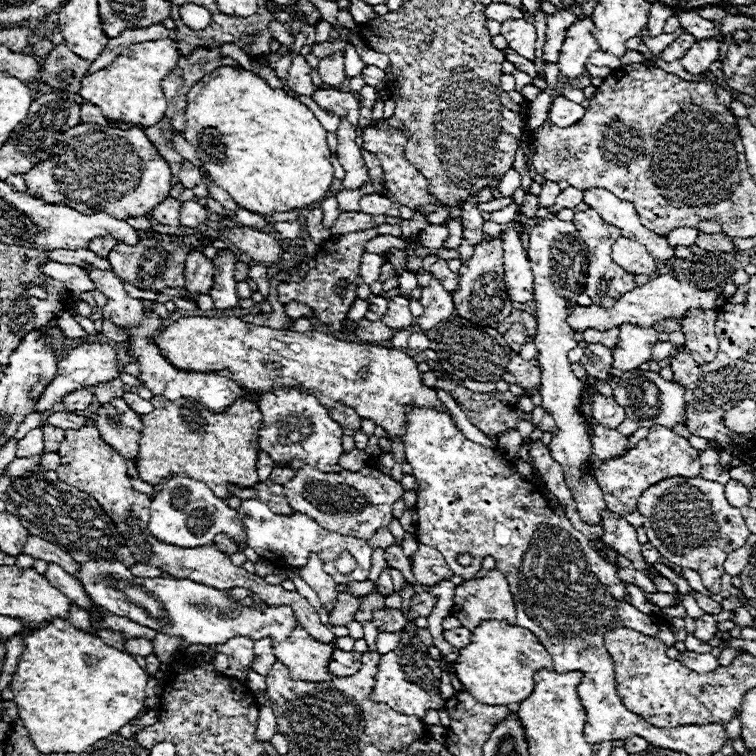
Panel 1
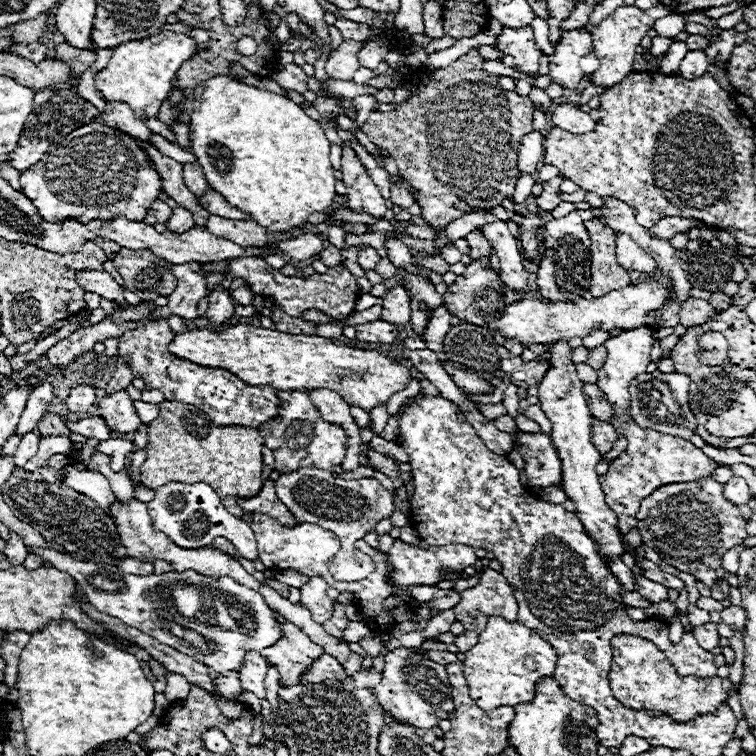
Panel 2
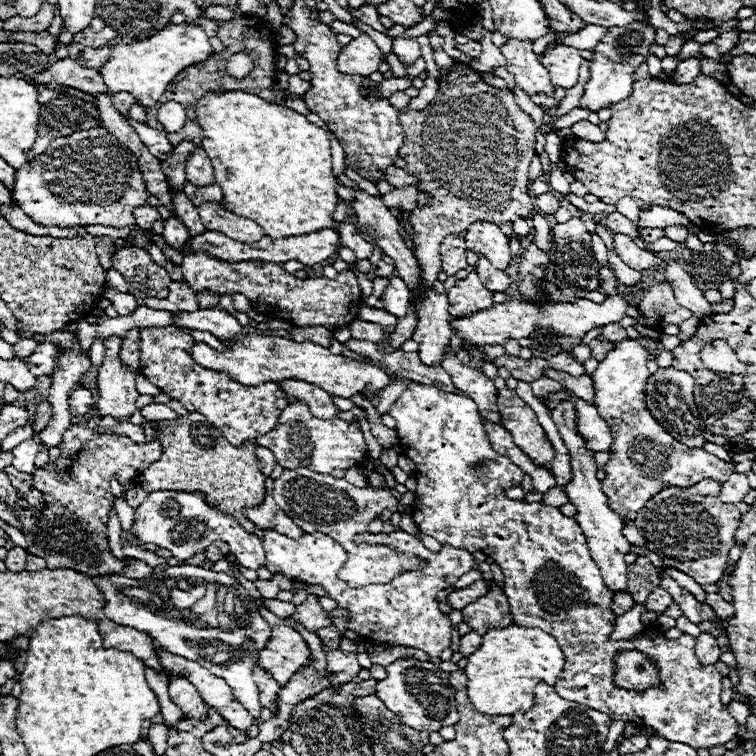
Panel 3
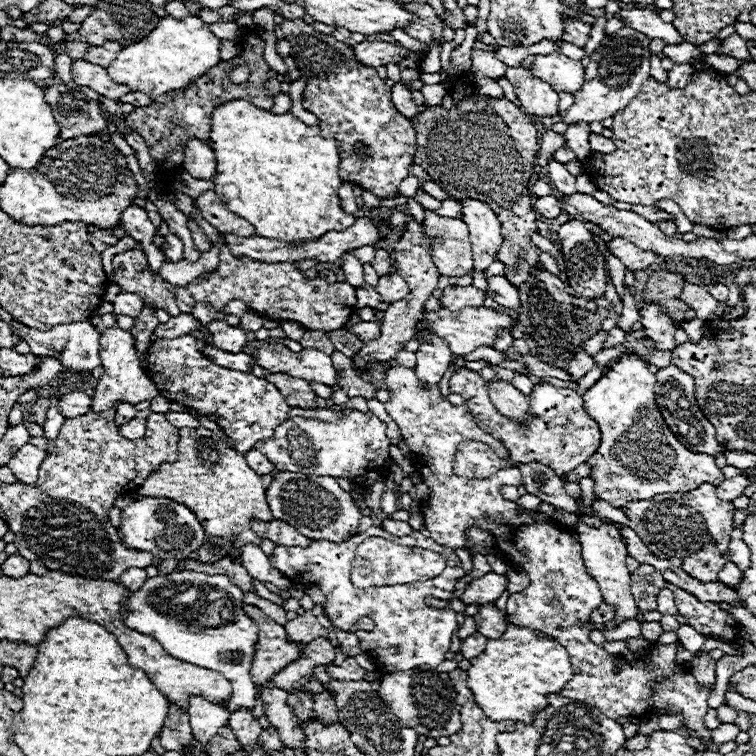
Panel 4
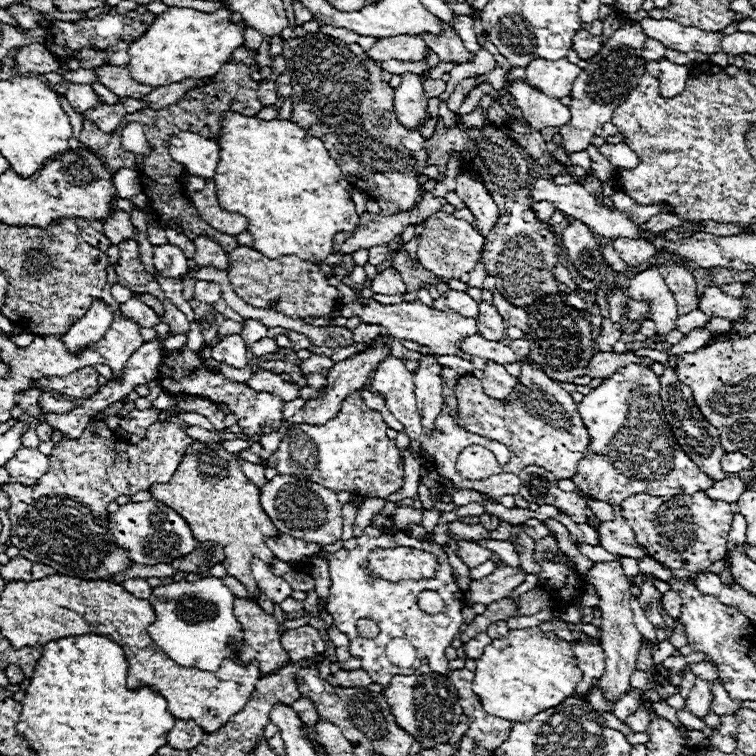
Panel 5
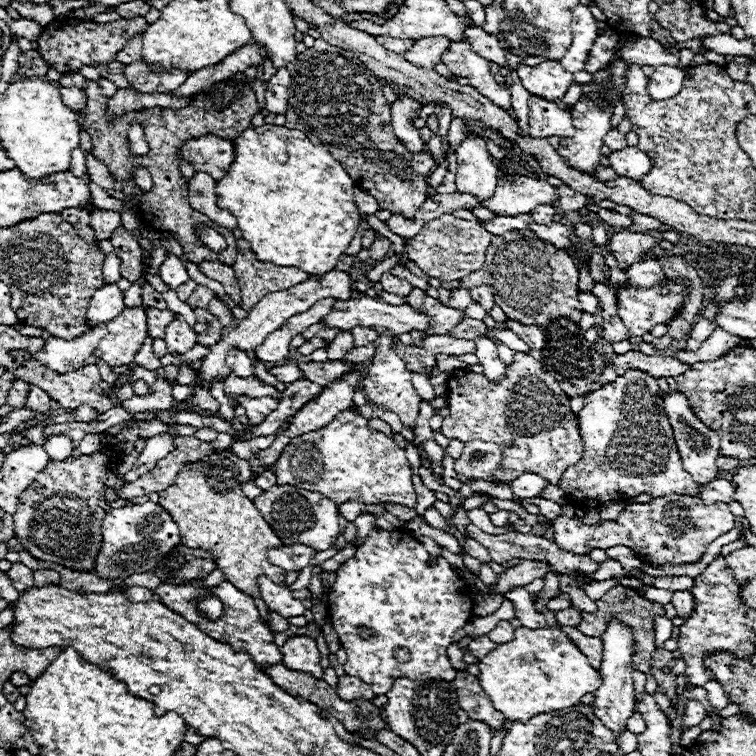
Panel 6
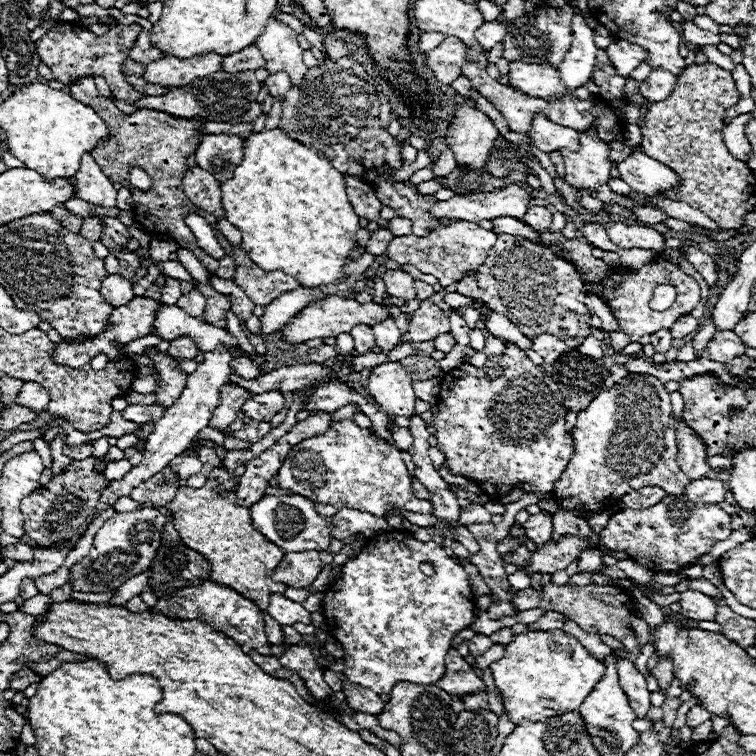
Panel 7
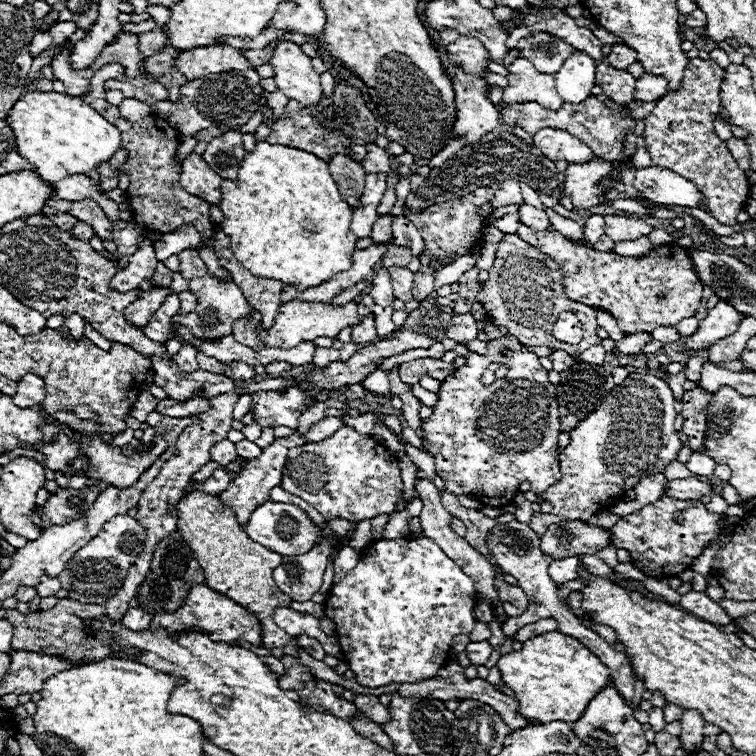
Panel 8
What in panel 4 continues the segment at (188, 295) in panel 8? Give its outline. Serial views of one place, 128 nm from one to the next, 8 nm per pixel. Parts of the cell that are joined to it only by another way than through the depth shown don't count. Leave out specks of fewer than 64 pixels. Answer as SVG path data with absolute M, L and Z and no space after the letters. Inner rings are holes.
M226 248L220 252L220 264L214 272L186 284L196 302L208 302L216 310L230 300L240 298L246 306L270 320L292 320L308 330L338 330L356 310L356 288L348 282L328 284L324 278L306 280L292 262L264 264L248 258L236 258Z

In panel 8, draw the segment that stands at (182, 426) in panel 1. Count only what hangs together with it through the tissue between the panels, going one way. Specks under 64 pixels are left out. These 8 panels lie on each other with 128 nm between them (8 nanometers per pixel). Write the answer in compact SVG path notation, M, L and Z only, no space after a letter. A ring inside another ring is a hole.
M194 490L178 500L178 524L176 530L184 538L184 542L192 548L196 560L200 560L200 566L206 574L206 584L226 594L228 598L236 600L244 608L248 608L262 624L262 646L264 648L282 648L284 654L296 656L296 642L290 638L282 628L278 628L272 620L272 612L276 604L288 604L290 596L280 592L280 588L272 580L274 568L282 564L282 556L260 546L258 542L250 540L246 530L236 520L236 514L232 508L224 506L220 502L220 496L210 496L206 492Z

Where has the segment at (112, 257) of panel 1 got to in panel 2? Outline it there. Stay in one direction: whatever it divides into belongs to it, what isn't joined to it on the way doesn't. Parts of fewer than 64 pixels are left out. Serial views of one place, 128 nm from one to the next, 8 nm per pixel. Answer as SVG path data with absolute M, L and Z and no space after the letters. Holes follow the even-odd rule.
M120 248L114 256L114 266L124 278L128 290L140 290L136 292L140 298L154 300L176 290L176 276L170 270L172 264L148 250L132 252L130 248Z

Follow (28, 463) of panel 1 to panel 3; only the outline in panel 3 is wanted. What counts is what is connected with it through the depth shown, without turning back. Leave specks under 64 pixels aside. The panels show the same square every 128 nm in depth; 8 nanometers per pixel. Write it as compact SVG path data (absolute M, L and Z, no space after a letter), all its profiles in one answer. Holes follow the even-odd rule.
M56 330L56 332L50 332L50 334L44 334L44 336L34 336L36 340L40 340L40 342L56 342L56 344L60 344L62 348L64 348L64 352L60 354L60 360L58 360L58 366L56 366L56 372L52 374L52 386L50 386L50 398L48 398L48 402L52 404L52 420L50 420L50 424L48 424L48 428L44 428L42 432L40 432L40 440L42 440L42 444L50 450L50 448L56 448L56 446L60 446L60 442L62 442L62 436L64 436L64 432L70 428L70 410L68 410L68 392L70 392L70 388L80 380L80 376L90 368L90 358L88 358L88 352L82 352L72 340L74 340L74 334L70 334L70 332L60 332L60 330Z

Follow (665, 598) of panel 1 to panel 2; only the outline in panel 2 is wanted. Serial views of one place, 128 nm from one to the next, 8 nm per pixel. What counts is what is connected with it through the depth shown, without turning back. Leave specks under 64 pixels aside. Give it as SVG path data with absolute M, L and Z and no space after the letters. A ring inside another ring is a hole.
M624 592L624 604L626 606L636 606L636 608L648 608L650 600L644 600L638 592Z

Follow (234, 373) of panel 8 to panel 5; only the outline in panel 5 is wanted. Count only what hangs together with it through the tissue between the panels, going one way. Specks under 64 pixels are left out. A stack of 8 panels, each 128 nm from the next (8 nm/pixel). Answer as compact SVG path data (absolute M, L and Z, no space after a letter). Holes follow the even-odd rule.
M230 334L224 336L218 344L212 349L211 358L222 360L234 368L244 368L246 366L246 344L240 334Z

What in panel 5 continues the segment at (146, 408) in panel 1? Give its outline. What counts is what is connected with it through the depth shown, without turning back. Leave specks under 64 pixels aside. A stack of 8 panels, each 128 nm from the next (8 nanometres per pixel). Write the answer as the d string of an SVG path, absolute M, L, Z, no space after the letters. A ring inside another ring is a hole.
M188 426L188 428L184 428L184 432L186 432L190 438L196 438L196 440L200 440L200 442L220 442L220 440L222 440L218 434L210 432L210 430L204 430L204 428L200 428L200 426Z

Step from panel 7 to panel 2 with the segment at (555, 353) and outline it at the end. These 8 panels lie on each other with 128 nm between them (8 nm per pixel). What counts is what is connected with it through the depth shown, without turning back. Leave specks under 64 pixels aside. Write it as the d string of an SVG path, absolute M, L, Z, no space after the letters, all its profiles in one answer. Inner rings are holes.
M478 226L474 232L470 232L470 234L466 236L466 240L468 240L468 244L470 244L470 258L472 258L472 260L476 260L476 258L480 258L480 256L490 256L490 246L488 246L488 240L486 240L486 236L482 234L480 226Z

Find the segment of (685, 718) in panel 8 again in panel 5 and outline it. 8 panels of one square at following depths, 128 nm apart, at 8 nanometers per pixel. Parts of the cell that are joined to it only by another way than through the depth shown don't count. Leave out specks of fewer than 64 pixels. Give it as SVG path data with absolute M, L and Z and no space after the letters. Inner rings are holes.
M696 678L694 688L690 690L688 700L686 700L686 710L690 710L694 716L704 718L710 712L710 702L712 702L710 682L704 678Z

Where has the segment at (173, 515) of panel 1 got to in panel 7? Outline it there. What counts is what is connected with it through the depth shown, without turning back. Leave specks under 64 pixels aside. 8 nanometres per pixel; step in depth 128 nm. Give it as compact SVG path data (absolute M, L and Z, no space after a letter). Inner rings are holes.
M142 508L134 512L116 512L96 532L90 554L70 570L72 588L76 592L108 592L118 588L124 580L142 574L150 568L164 534L166 516L156 508ZM270 594L270 606L268 606L268 614L278 622L278 624L288 624L292 626L294 622L304 622L310 624L310 612L298 604L288 600L282 594Z

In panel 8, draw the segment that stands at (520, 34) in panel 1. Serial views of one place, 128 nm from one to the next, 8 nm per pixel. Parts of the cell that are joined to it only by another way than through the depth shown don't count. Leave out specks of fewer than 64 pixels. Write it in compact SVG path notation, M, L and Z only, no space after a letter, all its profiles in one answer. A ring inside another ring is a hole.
M542 128L536 134L532 134L534 146L540 148L540 152L556 162L556 160L566 160L566 162L586 162L592 158L592 150L572 134L558 130L558 128Z

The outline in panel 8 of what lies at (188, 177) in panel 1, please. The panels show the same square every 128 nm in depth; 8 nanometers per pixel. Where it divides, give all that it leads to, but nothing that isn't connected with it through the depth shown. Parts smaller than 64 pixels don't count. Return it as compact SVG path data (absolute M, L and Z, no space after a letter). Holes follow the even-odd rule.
M230 130L218 138L212 138L202 158L222 178L236 180L236 172L240 168L240 162L244 160L242 132Z

